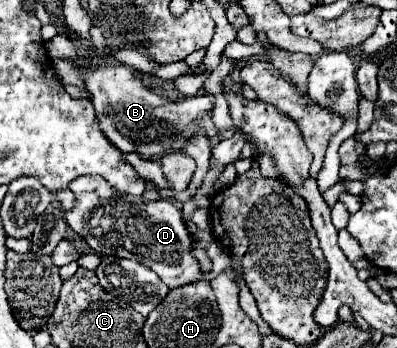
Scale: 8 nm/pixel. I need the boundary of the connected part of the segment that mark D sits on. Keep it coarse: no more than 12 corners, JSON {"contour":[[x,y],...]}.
{"contour":[[68,188],[66,222],[94,252],[138,260],[168,288],[204,280],[172,200]]}

